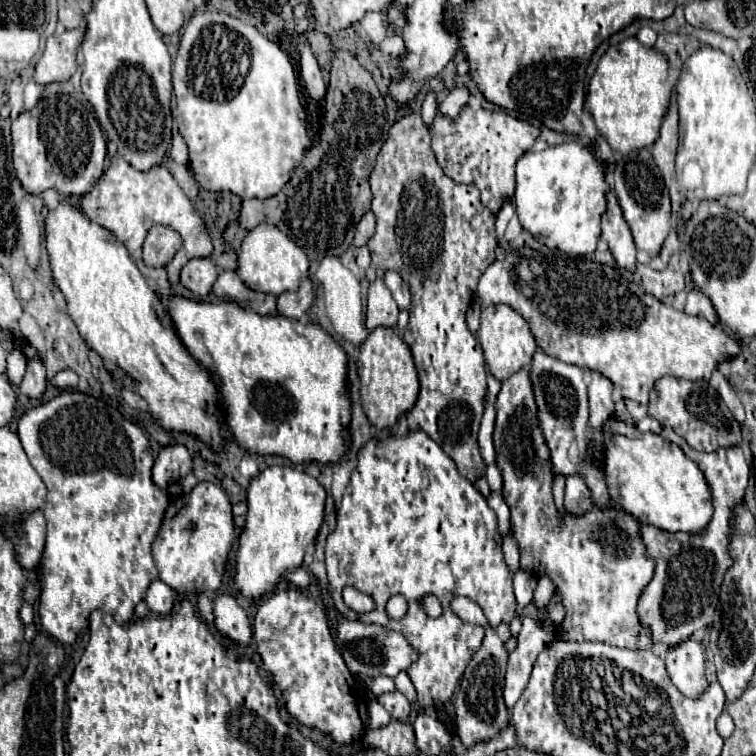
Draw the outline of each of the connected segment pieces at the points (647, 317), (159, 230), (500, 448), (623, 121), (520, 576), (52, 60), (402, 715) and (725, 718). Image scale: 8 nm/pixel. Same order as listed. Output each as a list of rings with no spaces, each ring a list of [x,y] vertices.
[[[530,248],[508,252],[504,260],[490,264],[480,278],[476,302],[482,308],[496,304],[510,306],[528,322],[538,346],[548,356],[604,374],[614,386],[620,388],[624,400],[634,400],[638,404],[648,404],[648,392],[662,376],[710,380],[718,362],[740,352],[740,342],[726,336],[720,324],[710,326],[706,320],[666,306],[654,296],[644,294],[616,268],[566,254],[542,254]]]
[[[156,225],[150,228],[146,236],[146,242],[142,246],[142,260],[146,266],[152,266],[152,268],[166,266],[176,254],[176,250],[180,248],[180,244],[182,240],[178,232],[166,226]]]
[[[524,368],[502,382],[496,398],[494,448],[496,464],[504,478],[502,496],[510,506],[512,530],[520,546],[520,566],[530,570],[532,562],[534,570],[548,574],[556,584],[556,592],[566,606],[562,638],[602,642],[618,648],[648,648],[652,640],[638,622],[636,602],[648,580],[652,580],[654,564],[644,556],[640,524],[620,508],[588,510],[582,518],[566,514],[566,522],[560,524],[550,490],[548,446],[540,436],[532,384],[528,384],[528,370]]]
[[[636,38],[610,46],[602,56],[586,98],[586,110],[594,116],[596,128],[606,136],[612,150],[628,154],[652,146],[660,136],[664,114],[674,100],[674,86],[668,82],[670,62],[664,52],[640,44]]]
[[[518,568],[518,572],[514,574],[514,594],[516,594],[518,606],[524,608],[532,603],[536,586],[537,578],[533,577],[533,573]]]
[[[84,28],[66,30],[62,34],[52,34],[46,40],[42,58],[34,68],[32,80],[36,84],[66,82],[76,72],[76,48],[84,38]]]
[[[398,690],[388,694],[388,696],[378,696],[378,702],[390,712],[390,716],[394,720],[400,720],[400,722],[408,720],[408,716],[410,716],[410,702]]]
[[[724,712],[724,714],[720,716],[720,720],[718,720],[718,734],[720,734],[724,740],[728,740],[728,738],[732,736],[732,732],[734,732],[734,722],[732,722],[732,718]]]

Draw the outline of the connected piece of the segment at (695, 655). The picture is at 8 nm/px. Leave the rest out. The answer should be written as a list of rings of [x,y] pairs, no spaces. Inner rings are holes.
[[[686,640],[684,644],[670,648],[664,654],[666,670],[672,684],[688,698],[700,698],[708,690],[708,680],[704,674],[704,646],[696,640]]]

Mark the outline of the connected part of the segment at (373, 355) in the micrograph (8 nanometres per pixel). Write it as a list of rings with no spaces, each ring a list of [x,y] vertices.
[[[376,328],[368,334],[366,342],[360,348],[358,376],[362,386],[360,394],[362,394],[364,412],[378,430],[386,430],[394,426],[396,420],[416,404],[420,382],[416,374],[414,358],[406,342],[392,328]]]

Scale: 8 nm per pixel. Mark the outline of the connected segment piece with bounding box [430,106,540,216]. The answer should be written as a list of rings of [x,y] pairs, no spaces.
[[[464,106],[454,120],[436,116],[430,134],[436,162],[440,164],[444,174],[458,184],[476,186],[480,190],[482,206],[498,216],[506,198],[514,196],[516,162],[534,146],[536,138],[540,136],[540,128],[512,118],[504,112],[492,112],[484,108],[472,110],[470,106]]]

